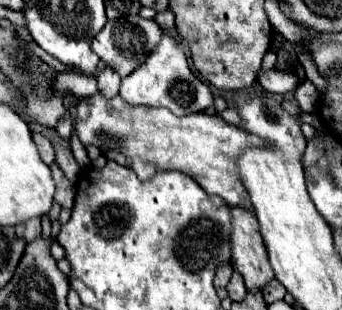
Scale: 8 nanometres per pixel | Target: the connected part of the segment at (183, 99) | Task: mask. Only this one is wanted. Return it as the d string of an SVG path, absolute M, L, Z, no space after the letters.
M163 32L161 42L157 44L157 48L153 48L153 52L145 60L145 64L141 64L137 70L133 70L129 76L123 78L119 96L127 104L167 108L175 116L203 112L205 108L209 108L213 104L213 94L211 94L209 84L201 82L189 68L183 42L167 32Z

